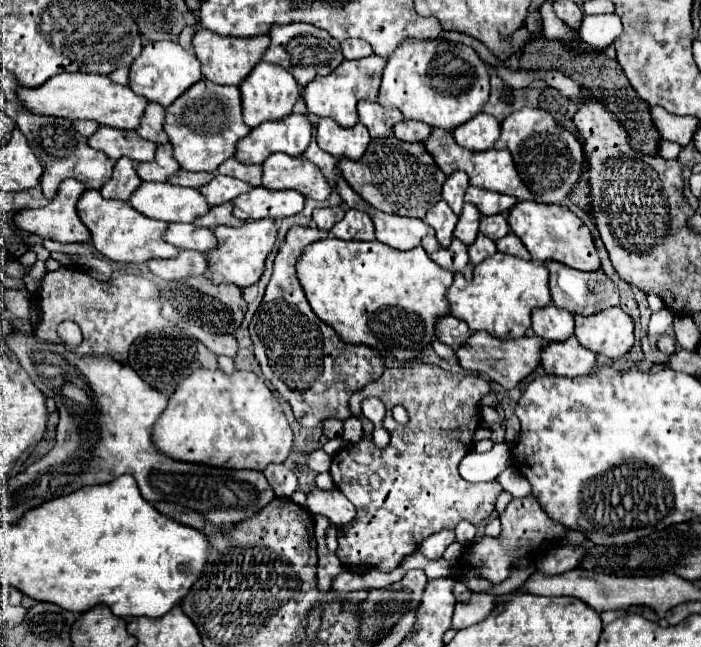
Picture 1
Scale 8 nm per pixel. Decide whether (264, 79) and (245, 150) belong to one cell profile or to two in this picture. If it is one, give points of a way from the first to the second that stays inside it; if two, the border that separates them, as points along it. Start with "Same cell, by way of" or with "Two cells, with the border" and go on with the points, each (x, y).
Two cells, with the border (251, 128), (258, 128), (262, 123), (265, 123), (266, 121), (281, 121), (282, 119), (289, 117), (293, 113)

